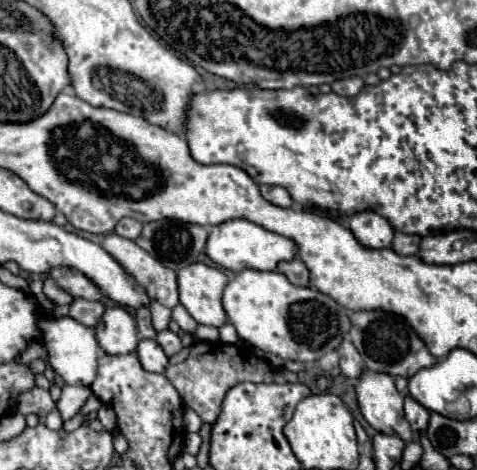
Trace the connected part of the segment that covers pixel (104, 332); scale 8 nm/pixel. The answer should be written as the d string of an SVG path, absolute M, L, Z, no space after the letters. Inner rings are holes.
M111 307L103 313L101 323L95 327L99 345L109 355L133 353L139 345L139 331L135 331L135 319L123 307Z

